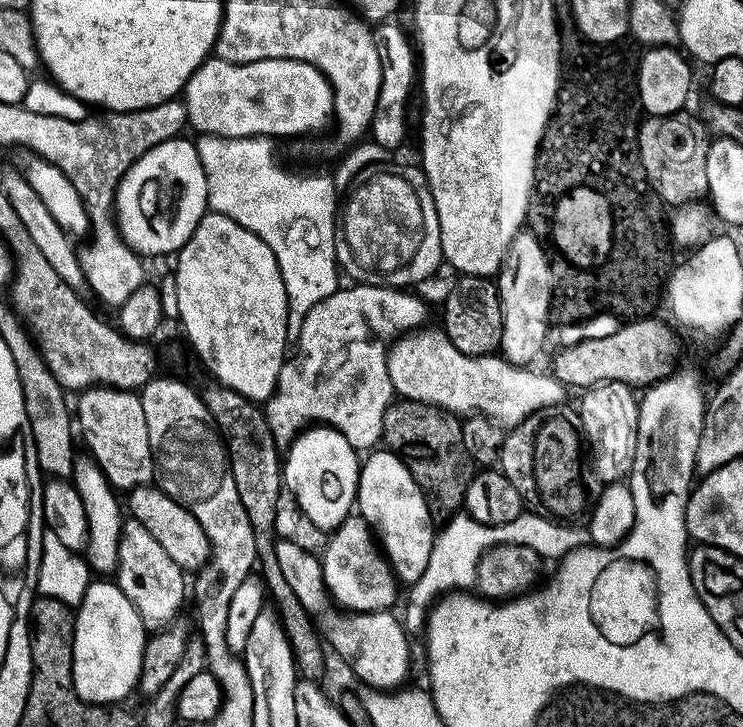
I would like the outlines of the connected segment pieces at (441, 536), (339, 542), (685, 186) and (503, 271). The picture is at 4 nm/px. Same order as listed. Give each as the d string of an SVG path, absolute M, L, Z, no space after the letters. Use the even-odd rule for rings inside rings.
M527 510L521 512L514 522L505 524L483 524L467 514L456 514L444 529L436 532L436 540L430 550L430 562L426 562L426 570L422 570L422 578L414 582L407 589L408 605L402 612L402 623L409 633L423 629L426 617L433 604L441 596L457 590L468 590L476 583L476 567L480 561L480 555L488 552L499 544L521 544L530 546L541 558L556 556L563 558L568 552L581 547L586 540L586 532L583 527L575 523L561 524L555 520L544 520L538 514Z
M349 514L337 527L322 551L324 586L333 601L349 612L382 612L393 607L398 581L364 517Z
M681 110L669 116L648 116L639 125L641 156L639 167L646 170L651 186L665 205L683 206L707 197L706 154L710 143L710 128L703 119L687 116Z
M522 230L510 242L504 262L494 280L496 290L500 294L504 318L499 351L504 359L512 364L535 365L535 360L539 358L540 351L548 340L548 316L554 301L548 289L548 270L543 266L547 256L548 253L544 251L544 245L540 243L539 238L530 230Z

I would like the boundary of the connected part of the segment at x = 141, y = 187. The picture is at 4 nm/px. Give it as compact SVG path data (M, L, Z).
M184 136L170 138L131 164L116 188L114 214L123 240L142 258L179 253L208 211L208 183L195 143Z

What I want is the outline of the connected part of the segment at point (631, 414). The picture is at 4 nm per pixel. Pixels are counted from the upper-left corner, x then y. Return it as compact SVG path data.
M606 381L587 389L580 400L579 427L590 449L590 468L600 482L614 484L632 475L634 454L638 446L638 414L640 406L637 393L631 384Z

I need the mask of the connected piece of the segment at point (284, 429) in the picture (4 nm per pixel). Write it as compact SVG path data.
M361 282L353 288L341 286L337 288L334 294L330 294L330 298L326 298L322 302L318 302L318 306L314 306L314 310L310 310L310 314L306 314L306 318L302 322L302 330L298 337L300 345L285 359L281 372L277 376L276 388L272 392L272 396L263 405L264 416L268 420L269 428L273 432L276 443L280 446L291 445L296 439L298 433L309 426L327 426L329 428L337 428L350 442L350 446L357 450L372 450L381 443L384 435L384 416L388 413L388 405L393 403L394 393L392 391L392 383L390 382L390 374L388 373L388 350L390 345L397 338L419 329L425 323L424 320L428 316L428 308L416 296L411 296L411 291L401 290L396 286L385 286L382 284L369 284Z

